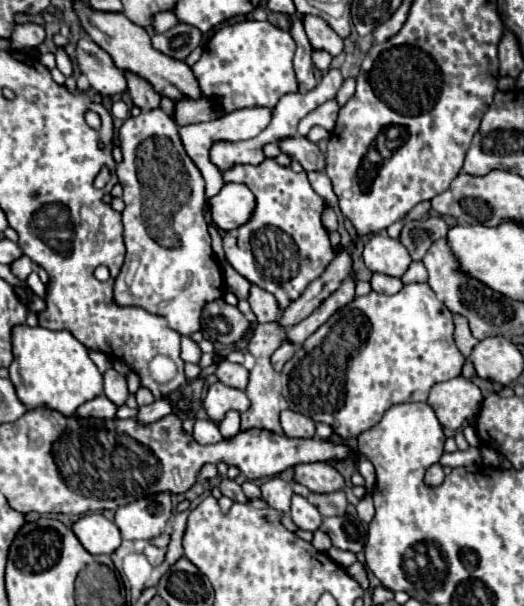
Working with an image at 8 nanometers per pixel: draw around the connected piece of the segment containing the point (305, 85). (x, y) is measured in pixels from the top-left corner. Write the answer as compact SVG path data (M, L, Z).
M293 16L293 28L291 28L293 38L297 40L297 52L293 58L293 68L295 68L295 76L299 82L299 92L307 92L315 88L315 76L313 76L313 66L311 66L311 44L305 38L303 32L303 24L301 20L297 20Z

